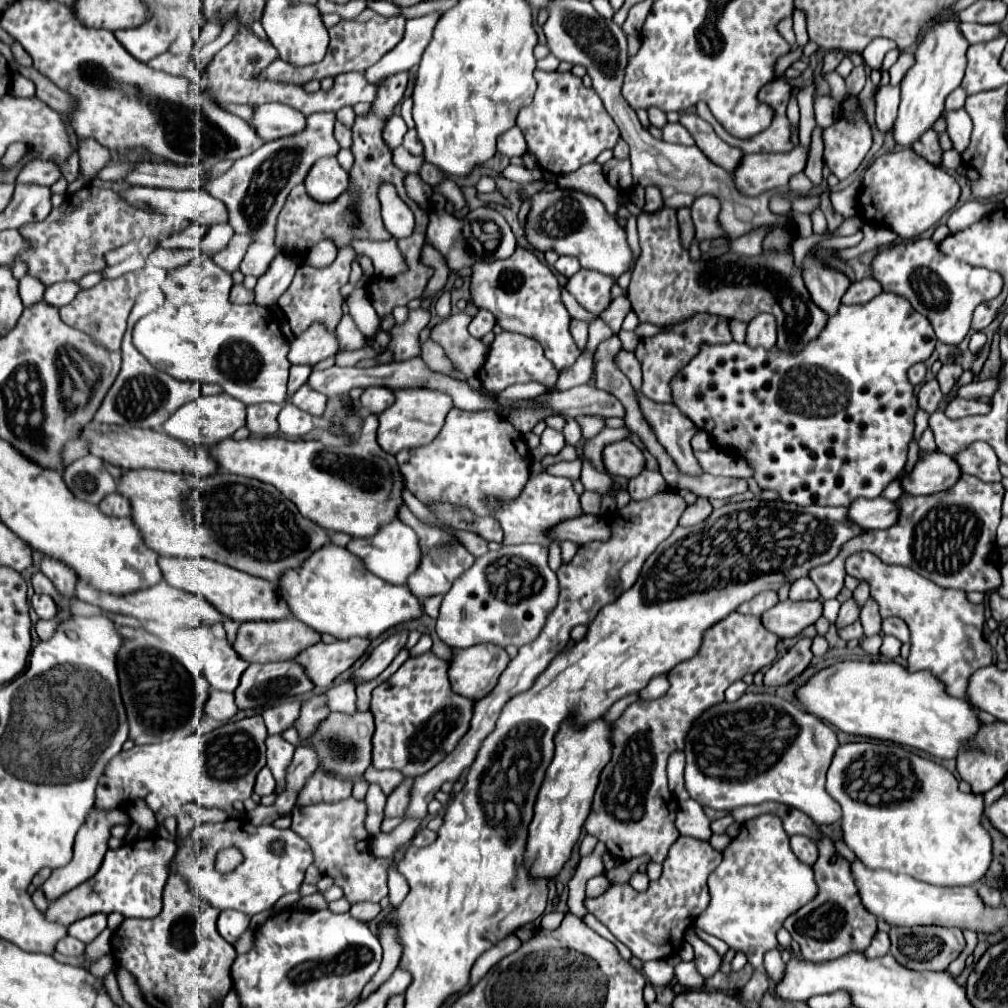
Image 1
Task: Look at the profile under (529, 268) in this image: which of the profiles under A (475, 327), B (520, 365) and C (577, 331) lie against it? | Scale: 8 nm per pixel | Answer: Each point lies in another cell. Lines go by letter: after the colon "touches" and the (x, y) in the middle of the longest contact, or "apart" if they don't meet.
A: touches (489, 312)
B: touches (539, 344)
C: touches (573, 337)

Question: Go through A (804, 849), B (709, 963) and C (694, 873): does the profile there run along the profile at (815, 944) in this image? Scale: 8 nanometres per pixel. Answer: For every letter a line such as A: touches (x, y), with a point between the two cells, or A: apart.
A: touches (818, 852)
B: apart
C: apart

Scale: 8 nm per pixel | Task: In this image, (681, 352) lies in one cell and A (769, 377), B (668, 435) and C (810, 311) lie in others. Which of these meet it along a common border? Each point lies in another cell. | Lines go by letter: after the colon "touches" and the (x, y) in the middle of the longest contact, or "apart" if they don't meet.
A: touches (689, 362)
B: touches (653, 400)
C: touches (701, 312)

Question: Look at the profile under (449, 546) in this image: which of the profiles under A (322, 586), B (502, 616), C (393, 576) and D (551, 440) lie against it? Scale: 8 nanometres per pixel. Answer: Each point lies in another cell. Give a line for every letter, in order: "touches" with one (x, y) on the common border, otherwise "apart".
A: touches (412, 592)
B: touches (458, 576)
C: touches (418, 545)
D: apart

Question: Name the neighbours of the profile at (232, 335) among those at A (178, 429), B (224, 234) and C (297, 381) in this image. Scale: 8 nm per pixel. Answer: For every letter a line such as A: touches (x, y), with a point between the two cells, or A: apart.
A: touches (235, 398)
B: touches (206, 255)
C: touches (287, 383)

